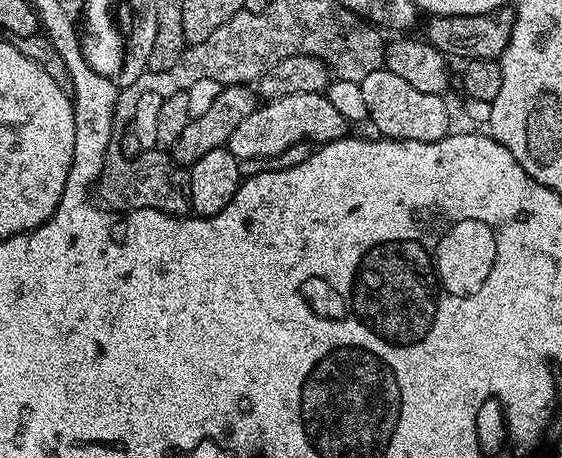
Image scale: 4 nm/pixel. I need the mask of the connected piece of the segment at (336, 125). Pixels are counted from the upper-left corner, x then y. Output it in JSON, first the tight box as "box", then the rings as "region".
{"box":[228,93,348,160],"region":[[[325,93],[289,94],[275,102],[259,105],[251,114],[240,120],[236,132],[232,132],[228,148],[240,160],[244,158],[276,157],[297,142],[325,144],[348,134],[348,123],[327,100]]]}

